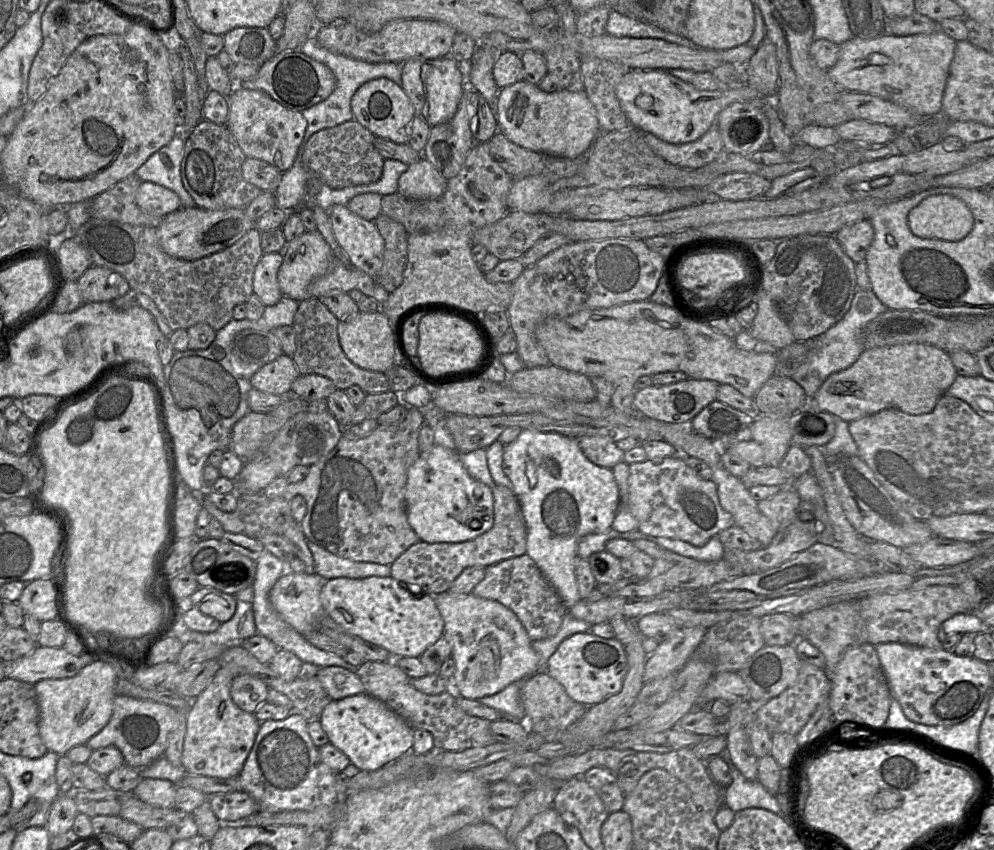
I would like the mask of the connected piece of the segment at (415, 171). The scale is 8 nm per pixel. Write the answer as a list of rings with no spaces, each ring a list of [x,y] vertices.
[[[421,157],[399,177],[397,193],[415,200],[438,199],[442,197],[446,183],[435,167]]]

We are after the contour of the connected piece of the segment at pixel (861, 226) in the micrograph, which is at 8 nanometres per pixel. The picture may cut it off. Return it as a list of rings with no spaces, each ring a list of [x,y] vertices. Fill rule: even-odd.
[[[864,220],[842,227],[834,236],[843,251],[855,263],[858,263],[865,261],[867,251],[873,241],[874,229],[869,220]]]

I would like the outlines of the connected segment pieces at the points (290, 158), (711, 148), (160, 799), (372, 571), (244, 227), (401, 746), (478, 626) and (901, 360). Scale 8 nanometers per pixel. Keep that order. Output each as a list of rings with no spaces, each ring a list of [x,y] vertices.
[[[235,84],[234,91],[228,96],[226,126],[247,157],[263,160],[284,173],[295,161],[307,128],[307,120],[301,112],[285,108],[267,93]]]
[[[715,125],[692,142],[669,143],[650,133],[644,133],[644,140],[657,155],[682,168],[700,168],[715,160],[724,150],[720,132]]]
[[[145,778],[133,790],[139,800],[160,808],[174,808],[176,785],[169,780]]]
[[[308,541],[307,543],[313,555],[315,573],[325,580],[338,577],[365,578],[370,576],[391,576],[390,565],[341,558],[313,542]]]
[[[195,206],[181,207],[165,216],[156,232],[165,253],[174,258],[191,261],[226,249],[253,227],[255,223],[246,215],[245,209],[205,210]]]
[[[357,694],[331,701],[323,709],[319,722],[328,735],[329,742],[362,771],[378,770],[412,752],[414,729],[387,705],[368,694]]]
[[[445,592],[436,596],[436,603],[444,621],[444,636],[451,643],[451,657],[455,661],[451,687],[457,696],[477,700],[537,673],[539,657],[532,648],[532,640],[510,609],[471,593]]]
[[[910,343],[865,348],[854,364],[829,375],[815,395],[808,400],[807,406],[829,412],[847,423],[889,408],[911,415],[925,414],[934,409],[939,398],[947,392],[957,375],[950,354],[930,344]]]

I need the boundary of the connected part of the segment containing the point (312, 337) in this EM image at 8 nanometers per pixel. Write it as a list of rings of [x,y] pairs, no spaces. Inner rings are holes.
[[[310,297],[299,302],[293,327],[297,336],[297,349],[292,356],[299,373],[318,374],[332,380],[337,389],[346,390],[352,385],[359,386],[365,393],[383,393],[390,385],[383,372],[360,368],[353,364],[343,352],[338,338],[339,320],[330,312],[320,298]]]

